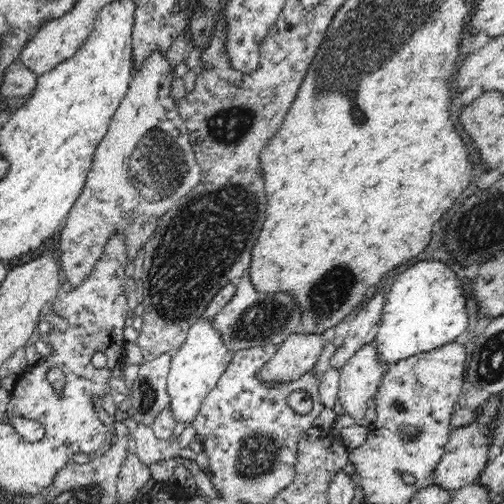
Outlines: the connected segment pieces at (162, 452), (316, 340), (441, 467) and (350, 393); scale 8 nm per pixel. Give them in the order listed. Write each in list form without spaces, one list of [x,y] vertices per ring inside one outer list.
[[[140,422],[134,430],[133,438],[136,444],[135,454],[144,464],[154,464],[158,460],[164,460],[179,456],[180,450],[174,450],[169,439],[160,439],[154,434],[151,426]]]
[[[300,331],[278,345],[275,356],[259,373],[265,382],[292,382],[313,370],[324,348],[323,333]]]
[[[502,393],[492,394],[486,397],[481,405],[476,407],[478,418],[470,425],[453,428],[450,438],[446,444],[446,448],[436,470],[434,472],[434,483],[443,486],[447,490],[456,492],[463,486],[476,483],[480,479],[480,474],[484,472],[486,464],[488,464],[488,454],[490,454],[490,446],[494,440],[493,423],[499,418],[502,410]]]
[[[376,339],[361,346],[358,352],[352,353],[350,360],[344,364],[339,380],[339,399],[342,402],[343,410],[357,421],[364,418],[367,402],[374,396],[382,385],[384,374],[390,369],[391,364],[379,360],[379,346]]]

